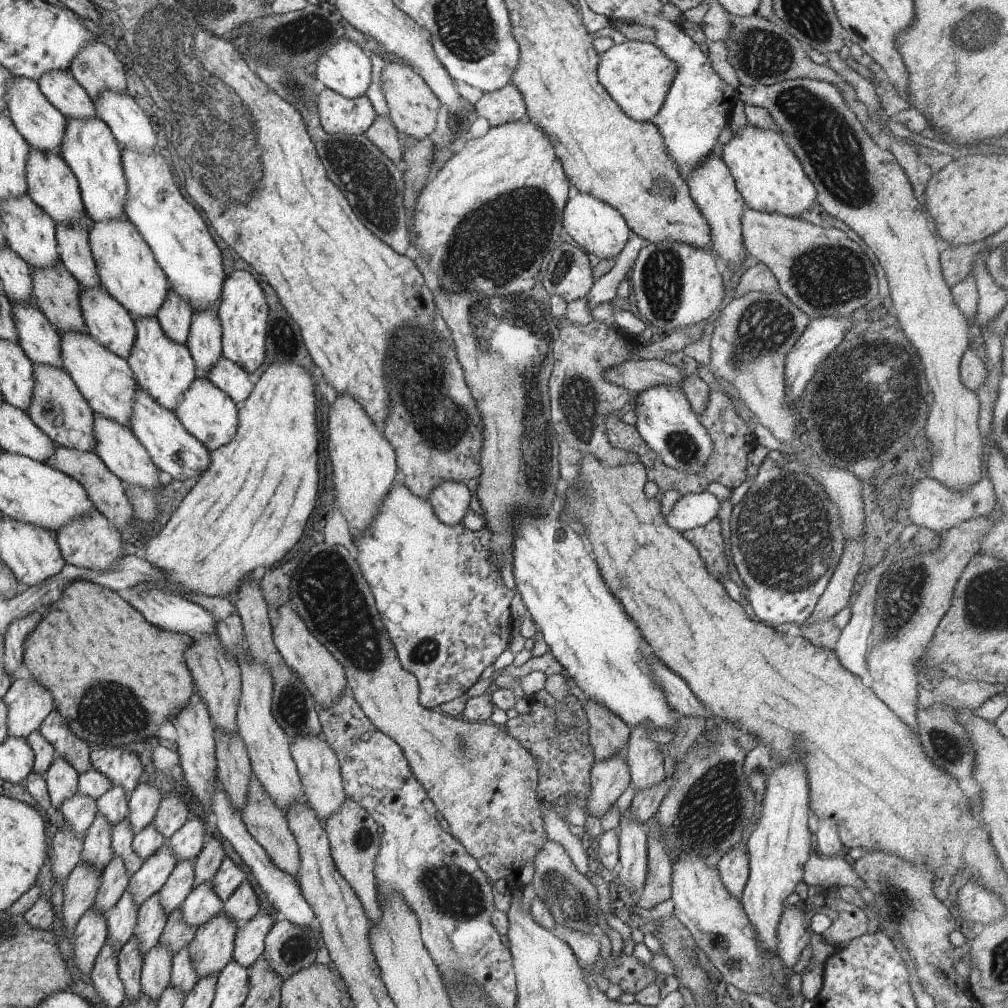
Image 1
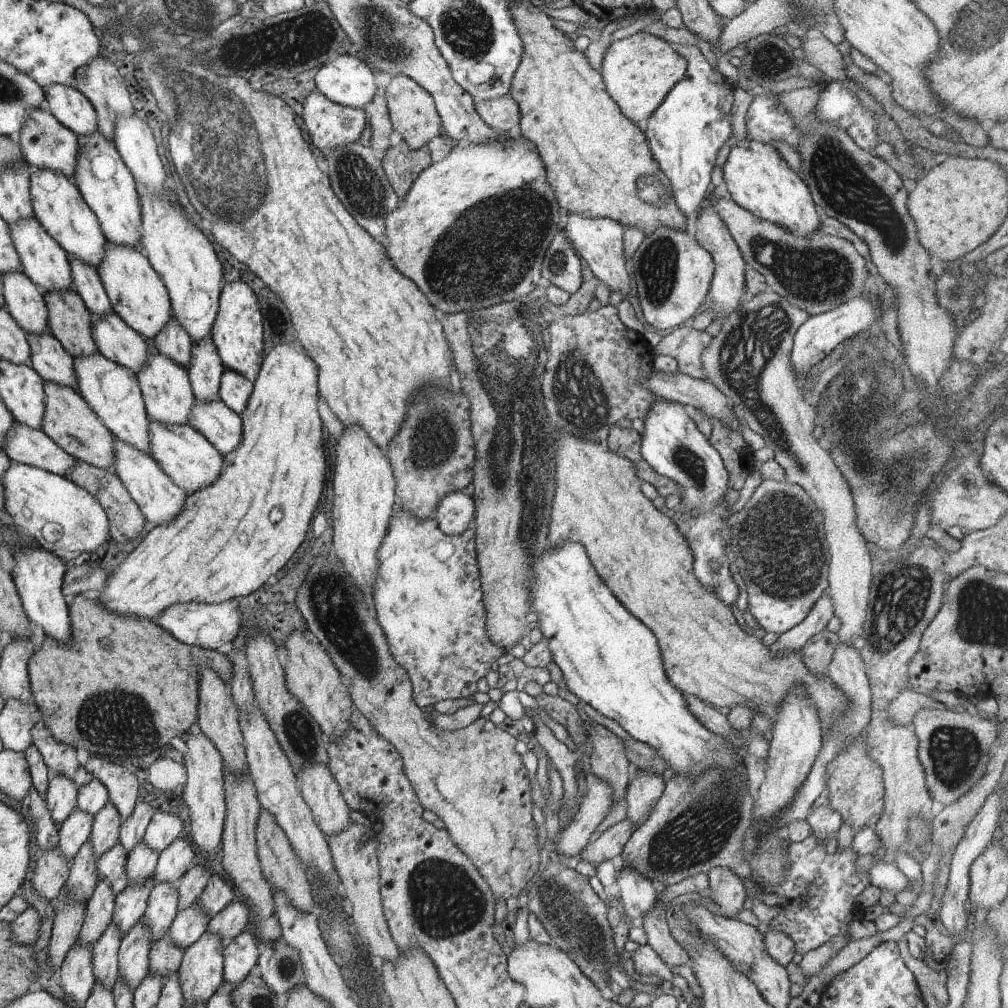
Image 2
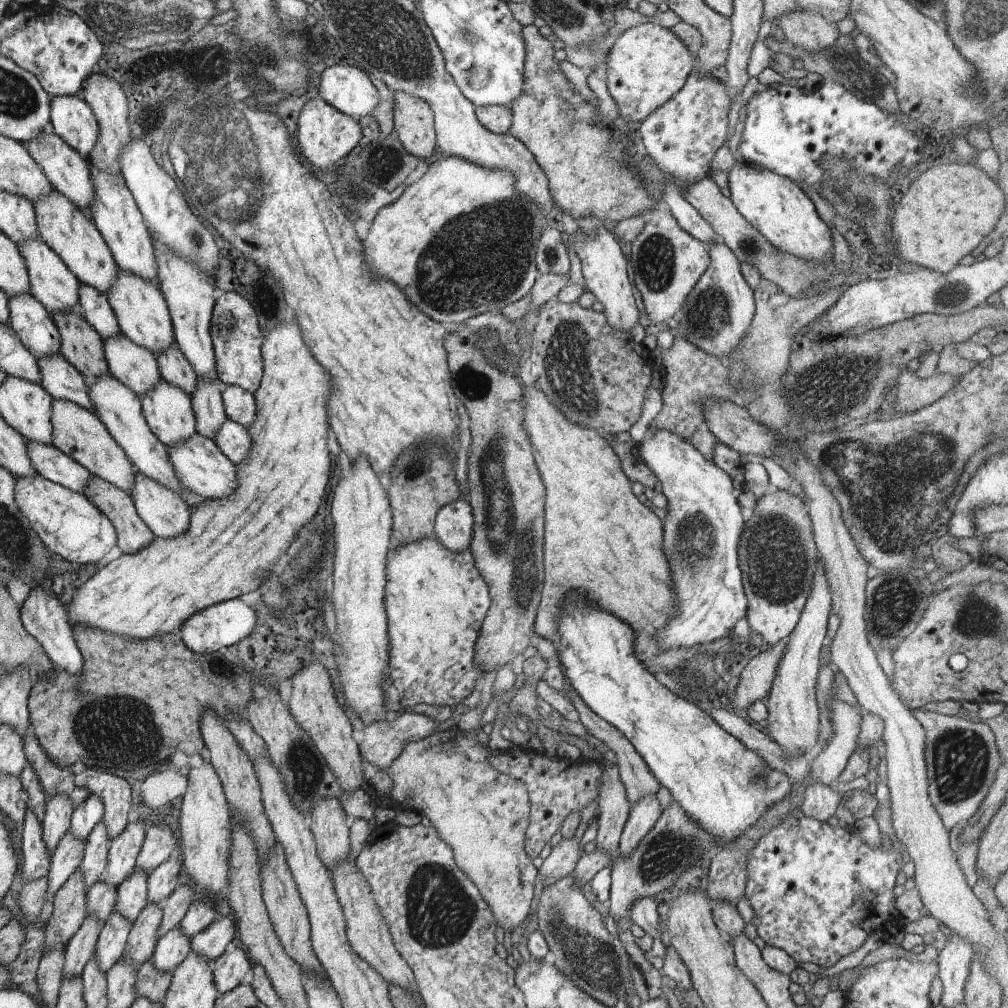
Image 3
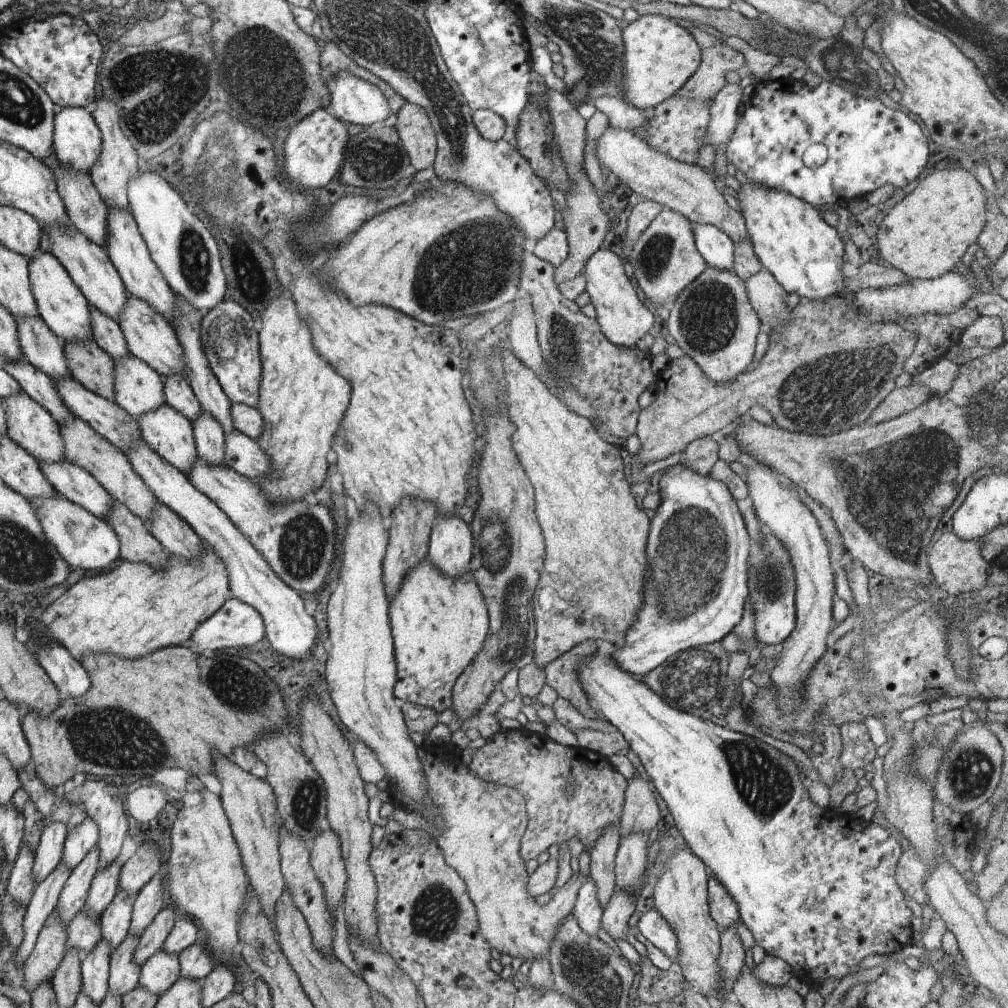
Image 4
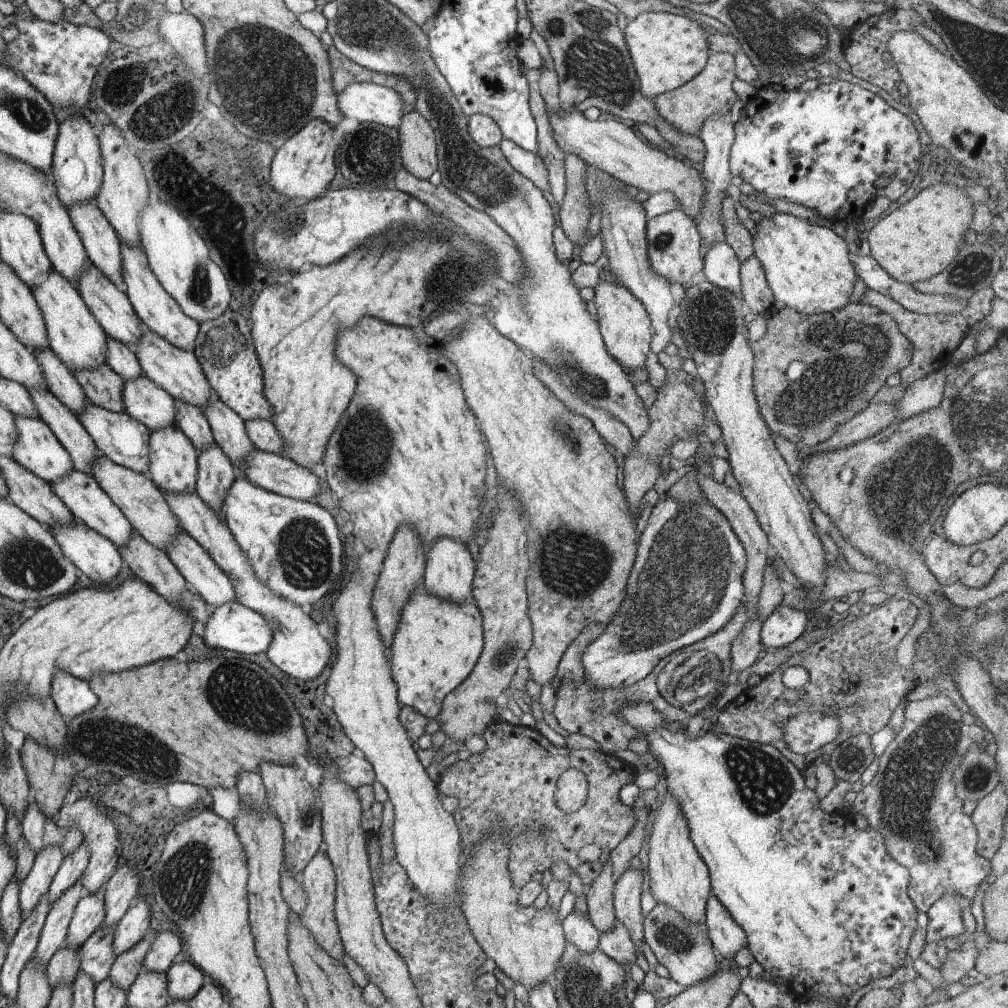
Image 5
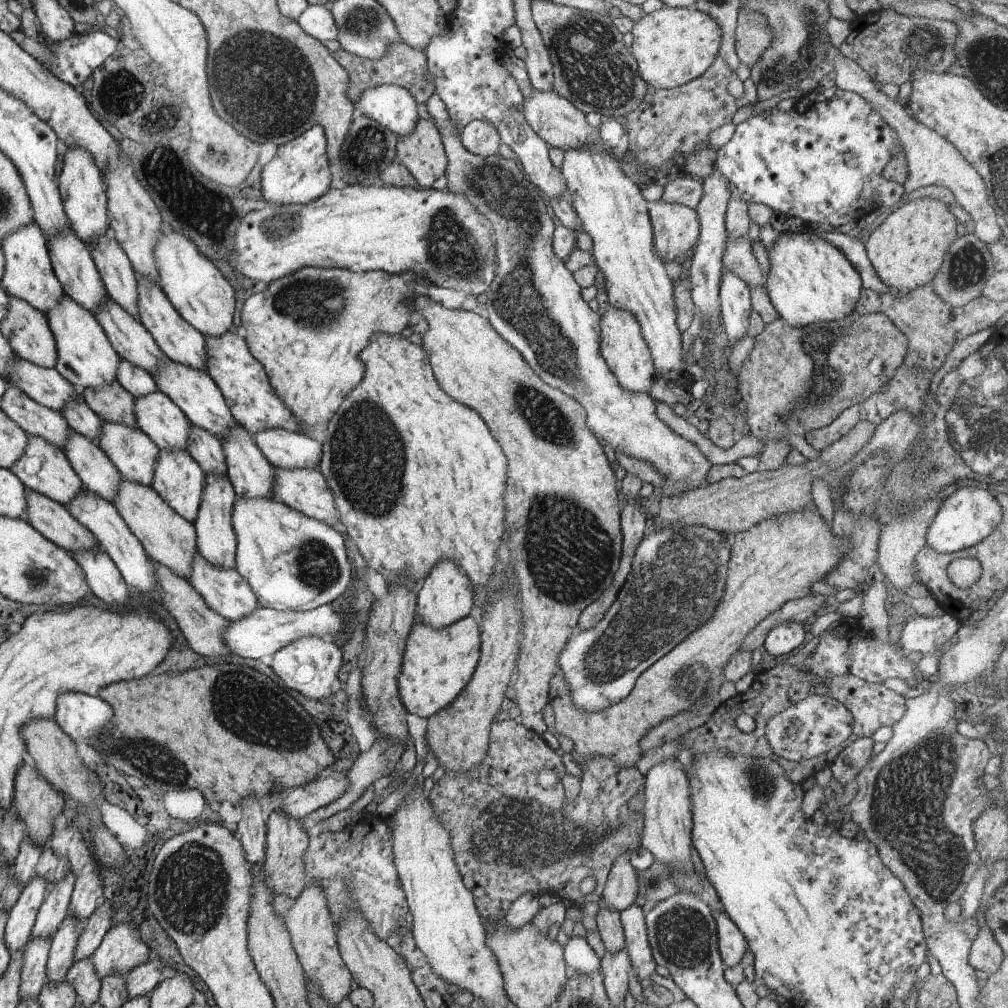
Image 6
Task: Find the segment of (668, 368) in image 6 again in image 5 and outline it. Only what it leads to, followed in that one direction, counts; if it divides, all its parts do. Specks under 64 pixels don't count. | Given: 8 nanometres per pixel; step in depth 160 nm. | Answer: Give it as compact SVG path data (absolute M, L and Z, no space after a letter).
M592 167L587 168L587 193L591 200L591 210L593 204L599 202L602 205L602 226L600 234L604 236L604 251L608 257L609 270L612 272L612 279L618 284L625 286L638 300L643 302L651 318L653 328L653 338L651 340L651 350L656 354L666 352L668 342L671 342L670 321L671 308L675 305L674 298L670 293L670 284L665 278L657 275L651 267L647 257L646 225L647 218L643 211L643 206L634 202L633 199L626 198L620 194L621 184L610 178L608 174Z

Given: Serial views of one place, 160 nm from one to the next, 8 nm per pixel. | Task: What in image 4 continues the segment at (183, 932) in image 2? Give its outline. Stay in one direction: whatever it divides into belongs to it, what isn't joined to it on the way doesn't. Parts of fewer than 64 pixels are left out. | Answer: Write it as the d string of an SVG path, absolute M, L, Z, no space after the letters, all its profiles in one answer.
M158 949L141 966L138 985L160 996L179 979L180 971L179 955Z

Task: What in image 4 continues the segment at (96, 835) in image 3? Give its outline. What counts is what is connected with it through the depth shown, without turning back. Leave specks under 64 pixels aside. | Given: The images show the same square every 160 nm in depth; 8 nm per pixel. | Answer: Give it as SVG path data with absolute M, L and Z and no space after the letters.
M98 844L85 854L85 857L73 868L64 888L61 890L56 911L68 926L77 912L84 910L92 879L99 872Z

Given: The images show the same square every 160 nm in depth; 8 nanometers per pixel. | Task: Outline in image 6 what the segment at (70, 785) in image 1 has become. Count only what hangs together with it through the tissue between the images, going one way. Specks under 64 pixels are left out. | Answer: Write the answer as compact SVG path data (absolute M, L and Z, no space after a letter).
M46 877L33 878L25 884L18 900L9 910L5 941L10 952L20 950L30 940L31 930L49 887Z

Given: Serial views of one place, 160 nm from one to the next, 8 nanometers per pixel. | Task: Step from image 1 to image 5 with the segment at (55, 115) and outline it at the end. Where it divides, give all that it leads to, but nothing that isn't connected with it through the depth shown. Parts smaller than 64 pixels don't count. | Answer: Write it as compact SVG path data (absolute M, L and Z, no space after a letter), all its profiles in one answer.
M82 201L69 208L71 221L83 241L88 260L94 263L116 286L126 292L123 279L121 242L97 203Z

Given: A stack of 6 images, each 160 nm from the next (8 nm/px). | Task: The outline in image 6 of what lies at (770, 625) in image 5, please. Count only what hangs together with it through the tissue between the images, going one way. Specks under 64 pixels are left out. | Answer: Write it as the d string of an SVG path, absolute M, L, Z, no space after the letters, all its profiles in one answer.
M799 622L780 623L770 630L762 648L774 657L785 658L797 652L804 645L805 629Z

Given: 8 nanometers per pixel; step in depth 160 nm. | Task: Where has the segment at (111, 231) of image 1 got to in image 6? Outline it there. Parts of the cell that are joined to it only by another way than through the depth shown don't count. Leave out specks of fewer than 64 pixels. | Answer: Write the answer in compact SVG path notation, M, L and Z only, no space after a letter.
M164 356L164 360L152 378L155 380L158 390L167 394L172 399L172 402L175 402L184 411L191 424L202 427L204 430L209 430L222 442L223 438L227 437L227 432L230 429L240 425L231 414L231 409L227 405L219 385L207 371L173 361Z

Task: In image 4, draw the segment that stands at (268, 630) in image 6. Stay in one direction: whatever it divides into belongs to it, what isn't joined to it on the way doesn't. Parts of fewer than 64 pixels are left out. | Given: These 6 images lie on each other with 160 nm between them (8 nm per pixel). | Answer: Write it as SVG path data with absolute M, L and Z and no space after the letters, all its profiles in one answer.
M230 598L224 606L218 609L210 618L201 622L192 633L192 642L196 648L210 650L210 652L227 652L232 649L246 649L254 646L256 642L264 640L267 636L266 623L263 615L253 606L242 602L240 599Z

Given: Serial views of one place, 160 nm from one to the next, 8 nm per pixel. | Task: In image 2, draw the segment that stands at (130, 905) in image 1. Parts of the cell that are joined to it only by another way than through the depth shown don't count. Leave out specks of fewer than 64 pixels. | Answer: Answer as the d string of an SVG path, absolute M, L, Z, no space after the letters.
M112 922L93 946L93 975L96 981L111 989L119 977L120 947L121 932L118 925Z

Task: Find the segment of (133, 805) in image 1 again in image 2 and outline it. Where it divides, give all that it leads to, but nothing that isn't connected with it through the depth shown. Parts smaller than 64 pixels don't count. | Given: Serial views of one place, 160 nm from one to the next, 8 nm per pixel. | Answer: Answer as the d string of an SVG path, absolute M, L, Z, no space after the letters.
M140 799L140 802L136 802L136 806L132 809L130 816L123 820L119 830L118 843L125 848L127 856L132 848L143 840L143 836L156 809L144 799Z

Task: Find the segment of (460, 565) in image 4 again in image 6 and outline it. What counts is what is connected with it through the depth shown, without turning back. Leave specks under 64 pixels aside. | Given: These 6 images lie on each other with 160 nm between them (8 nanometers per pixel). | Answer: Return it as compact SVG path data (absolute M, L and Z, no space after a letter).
M452 559L439 560L429 570L417 590L417 613L420 616L420 621L437 629L448 626L470 614L474 596L471 580L466 571Z

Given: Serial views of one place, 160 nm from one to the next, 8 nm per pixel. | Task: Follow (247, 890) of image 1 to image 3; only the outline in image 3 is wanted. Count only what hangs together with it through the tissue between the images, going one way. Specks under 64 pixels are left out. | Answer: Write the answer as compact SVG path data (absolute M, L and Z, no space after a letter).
M229 915L219 916L204 930L191 938L191 950L204 955L210 963L216 960L230 945L237 926Z

